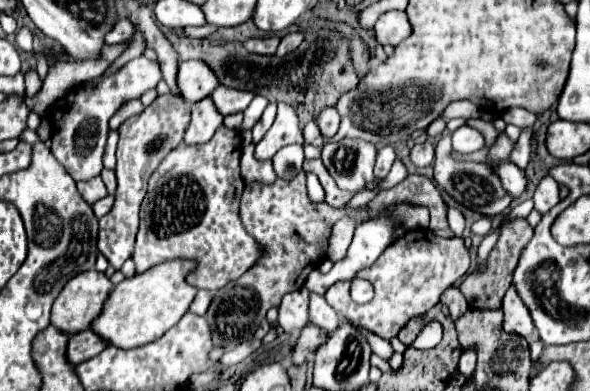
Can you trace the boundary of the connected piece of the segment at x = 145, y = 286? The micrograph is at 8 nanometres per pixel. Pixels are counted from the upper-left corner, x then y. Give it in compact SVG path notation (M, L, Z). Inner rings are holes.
M174 258L152 266L134 278L126 278L110 292L102 316L94 322L94 332L118 348L136 348L160 338L166 330L178 324L198 294L196 286L186 284L186 276L194 272L194 266L196 260Z

